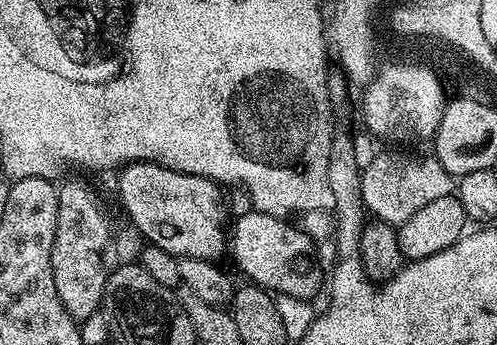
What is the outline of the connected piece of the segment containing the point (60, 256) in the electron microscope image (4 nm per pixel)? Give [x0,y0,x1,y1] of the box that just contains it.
[52,184,120,322]

